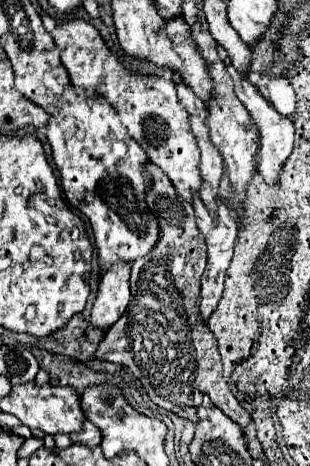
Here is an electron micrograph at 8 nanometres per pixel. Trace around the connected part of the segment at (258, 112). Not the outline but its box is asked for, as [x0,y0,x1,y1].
[216,46,294,184]

